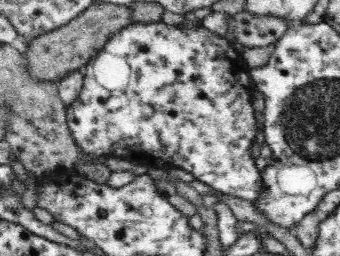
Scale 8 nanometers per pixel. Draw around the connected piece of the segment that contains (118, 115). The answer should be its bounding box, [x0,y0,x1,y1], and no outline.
[67,21,265,203]

